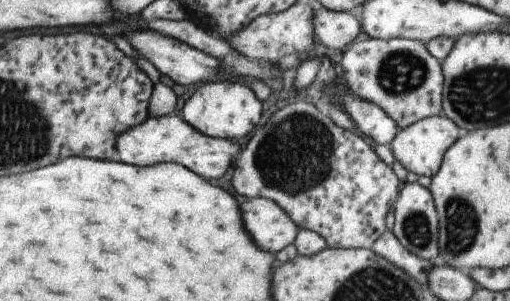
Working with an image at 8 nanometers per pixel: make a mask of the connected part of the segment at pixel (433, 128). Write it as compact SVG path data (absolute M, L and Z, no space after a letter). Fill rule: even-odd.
M439 114L431 117L425 117L413 122L405 128L397 130L393 140L389 142L390 151L394 159L407 172L413 172L417 176L432 177L439 168L445 150L457 140L462 130L457 128L445 115Z

